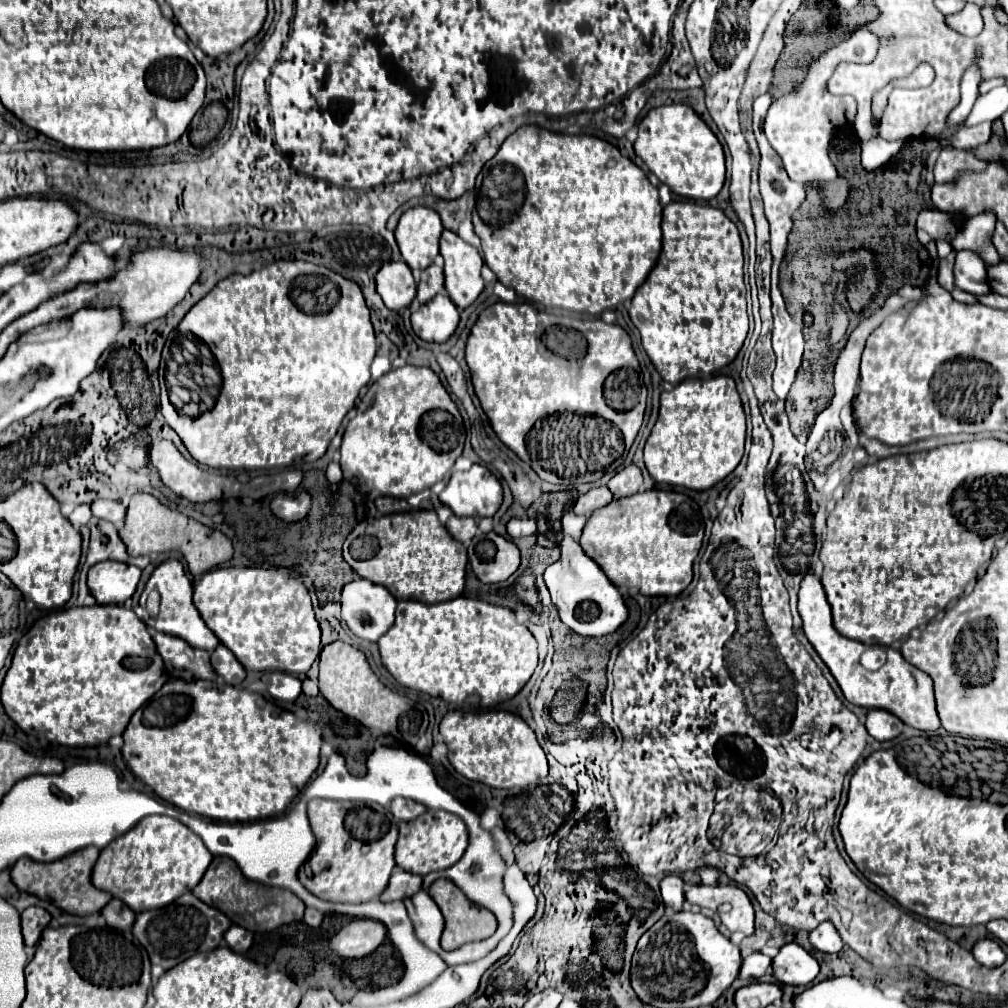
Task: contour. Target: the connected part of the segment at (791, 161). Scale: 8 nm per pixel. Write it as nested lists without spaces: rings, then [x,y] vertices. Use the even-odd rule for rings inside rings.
[[[859,27],[853,31],[853,35],[845,41],[841,41],[839,45],[823,51],[817,59],[813,59],[809,63],[809,69],[807,69],[807,75],[803,77],[801,83],[797,83],[793,87],[791,93],[775,99],[767,111],[767,117],[765,117],[765,135],[769,139],[769,143],[773,145],[773,149],[781,155],[783,159],[783,165],[785,165],[785,171],[789,173],[789,177],[793,181],[831,181],[837,177],[837,167],[835,163],[831,161],[829,157],[829,143],[833,139],[833,135],[839,131],[839,129],[853,129],[853,121],[855,121],[855,115],[857,115],[857,101],[853,97],[835,97],[835,95],[828,92],[826,85],[835,71],[835,67],[841,63],[841,61],[851,61],[851,63],[869,63],[875,59],[877,55],[877,47],[879,47],[879,41],[873,33],[865,31],[865,27]]]

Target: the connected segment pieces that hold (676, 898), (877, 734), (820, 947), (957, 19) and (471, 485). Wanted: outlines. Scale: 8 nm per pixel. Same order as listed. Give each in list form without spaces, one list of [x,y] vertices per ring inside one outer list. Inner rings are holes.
[[[667,875],[661,881],[661,897],[665,907],[671,907],[673,911],[683,911],[685,893],[683,893],[683,881],[677,875]]]
[[[869,709],[865,727],[877,741],[889,741],[901,733],[903,721],[885,709]]]
[[[825,921],[817,929],[813,929],[809,933],[809,941],[821,953],[839,953],[843,947],[843,941],[841,941],[837,929],[829,921]]]
[[[965,3],[965,7],[959,13],[945,15],[945,23],[953,29],[959,31],[965,37],[977,37],[983,31],[983,17],[981,17],[981,7],[975,3]]]
[[[473,465],[469,471],[453,471],[439,499],[455,515],[493,517],[503,501],[503,489],[485,465]]]

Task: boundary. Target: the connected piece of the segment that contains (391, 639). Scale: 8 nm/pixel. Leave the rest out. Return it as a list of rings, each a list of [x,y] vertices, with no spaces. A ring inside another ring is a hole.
[[[457,597],[435,605],[425,605],[421,601],[399,601],[393,627],[377,643],[385,669],[399,685],[457,705],[465,703],[471,695],[477,695],[487,707],[503,703],[523,689],[537,667],[537,641],[525,625],[515,621],[515,613],[507,607],[497,607],[469,597]]]

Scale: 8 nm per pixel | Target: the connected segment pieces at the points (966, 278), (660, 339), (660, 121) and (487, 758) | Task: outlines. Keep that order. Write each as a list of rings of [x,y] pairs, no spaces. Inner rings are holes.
[[[959,251],[955,261],[955,285],[971,295],[989,295],[987,271],[983,261],[971,251]]]
[[[671,201],[663,209],[661,227],[663,251],[649,277],[631,299],[629,317],[639,329],[643,349],[659,375],[671,385],[677,385],[689,377],[711,375],[737,357],[747,337],[747,289],[743,281],[745,259],[737,225],[721,209],[689,201]]]
[[[663,105],[651,109],[639,127],[635,153],[645,161],[649,171],[681,197],[711,199],[725,183],[725,155],[719,139],[707,123],[689,105]]]
[[[449,711],[439,731],[449,749],[449,761],[457,773],[471,781],[485,783],[497,789],[525,789],[537,785],[547,777],[547,757],[533,733],[533,729],[515,713],[509,711]],[[469,721],[471,735],[469,735]],[[513,749],[513,753],[511,753]],[[497,755],[497,757],[493,757]]]

